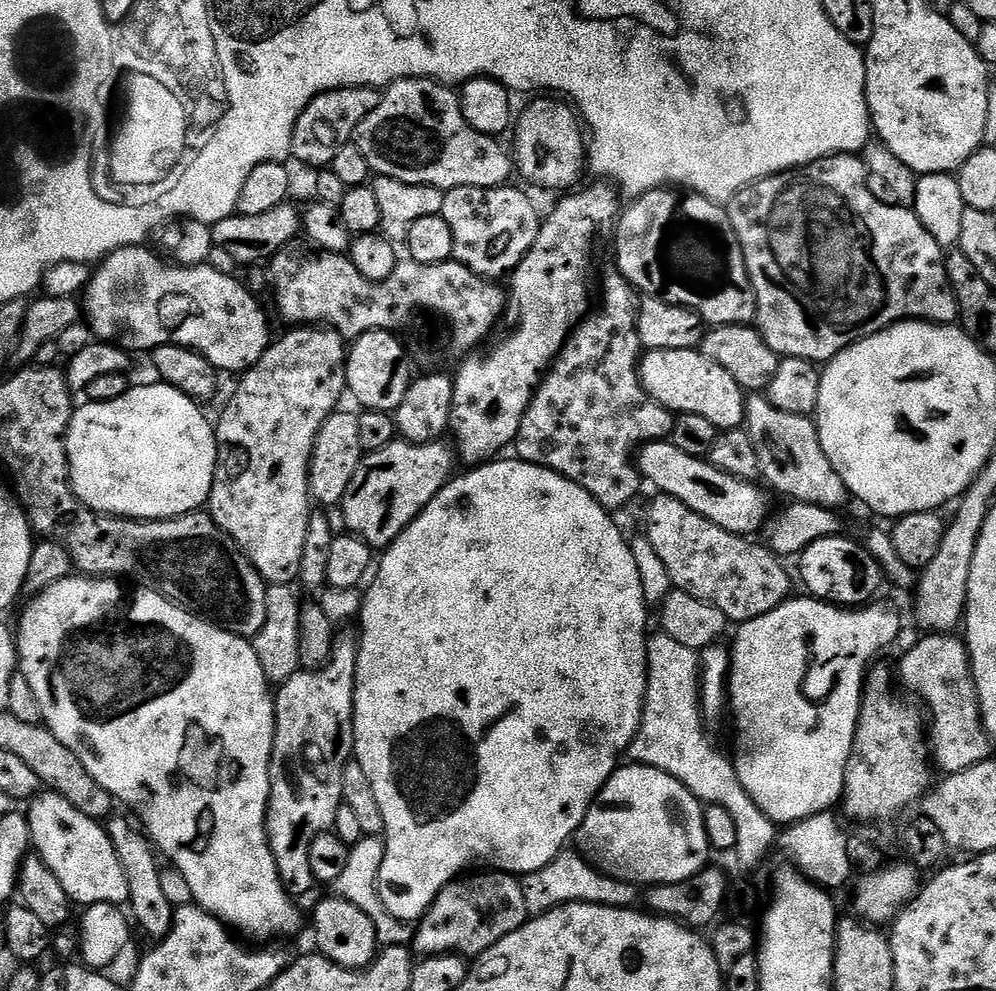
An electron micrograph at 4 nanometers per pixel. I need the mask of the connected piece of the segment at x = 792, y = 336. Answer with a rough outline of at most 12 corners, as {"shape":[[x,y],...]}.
{"shape":[[856,154],[727,205],[781,358],[960,311]]}

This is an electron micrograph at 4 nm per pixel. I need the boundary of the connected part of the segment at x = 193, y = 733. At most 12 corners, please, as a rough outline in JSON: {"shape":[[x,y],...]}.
{"shape":[[69,574],[15,629],[43,723],[196,907],[268,942],[251,639]]}

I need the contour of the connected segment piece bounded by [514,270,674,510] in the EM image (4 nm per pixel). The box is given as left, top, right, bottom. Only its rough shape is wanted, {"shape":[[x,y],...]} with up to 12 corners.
{"shape":[[604,276],[514,449],[601,506],[674,416],[640,384],[638,293]]}

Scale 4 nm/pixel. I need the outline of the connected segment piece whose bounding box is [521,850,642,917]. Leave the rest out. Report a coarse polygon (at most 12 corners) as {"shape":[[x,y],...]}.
{"shape":[[560,852],[521,879],[529,915],[637,905],[641,887]]}

